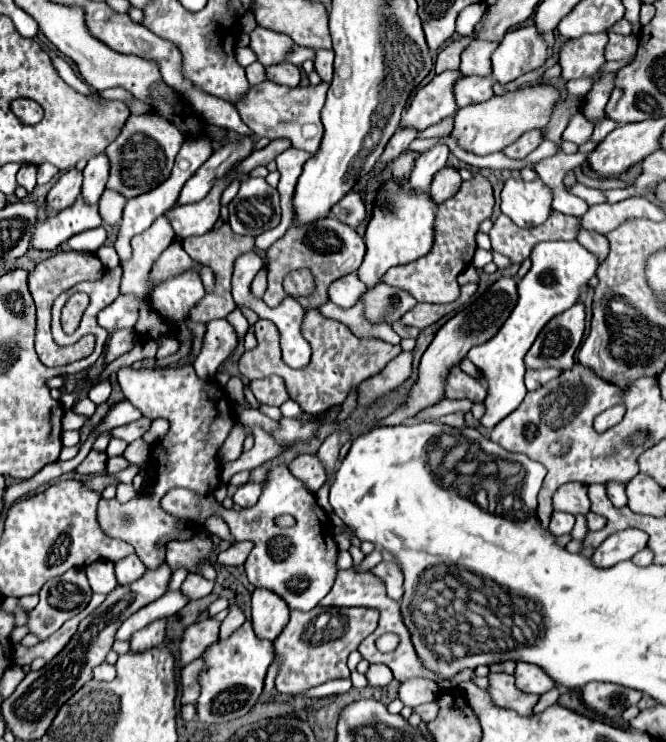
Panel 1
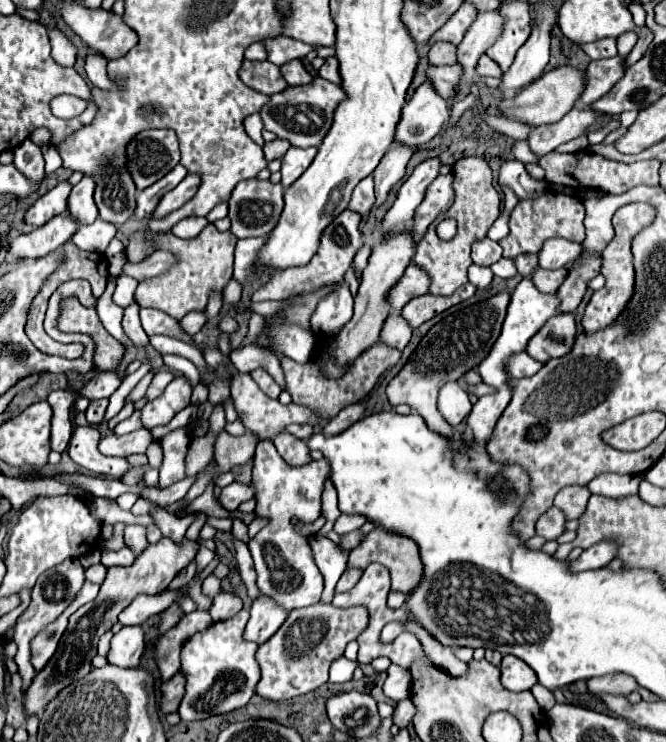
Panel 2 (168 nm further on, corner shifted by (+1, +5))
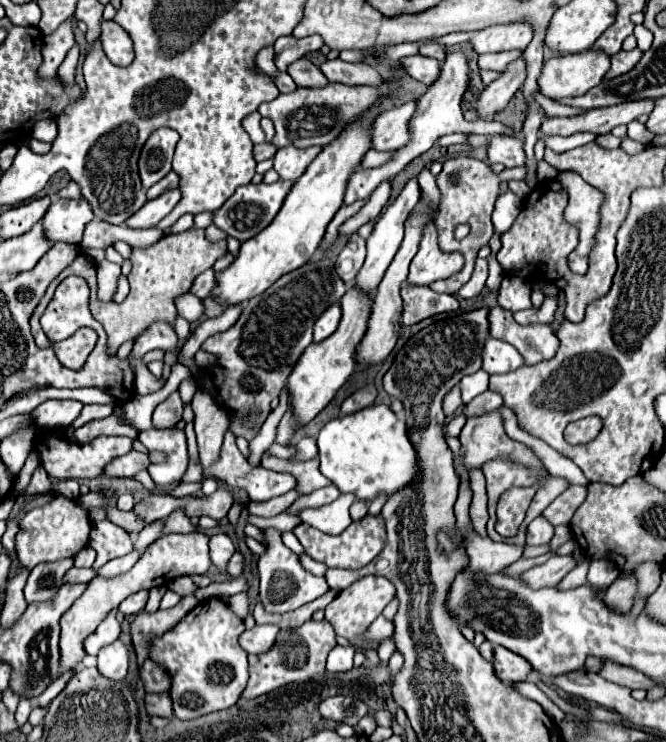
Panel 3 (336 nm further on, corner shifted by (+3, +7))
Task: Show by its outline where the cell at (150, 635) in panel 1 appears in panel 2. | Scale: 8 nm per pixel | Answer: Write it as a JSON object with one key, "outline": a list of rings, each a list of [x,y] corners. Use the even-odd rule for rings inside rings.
{"outline":[[[139,625],[135,627],[123,627],[117,635],[111,639],[111,647],[107,653],[107,661],[117,667],[137,667],[139,659],[143,655],[145,641],[143,641],[143,629]]]}

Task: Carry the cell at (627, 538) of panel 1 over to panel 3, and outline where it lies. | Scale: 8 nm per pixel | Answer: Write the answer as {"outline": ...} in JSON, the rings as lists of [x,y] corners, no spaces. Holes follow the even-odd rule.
{"outline":[[[553,555],[547,563],[525,571],[521,577],[525,577],[525,583],[529,587],[555,587],[575,565],[577,561],[573,559],[573,555]]]}

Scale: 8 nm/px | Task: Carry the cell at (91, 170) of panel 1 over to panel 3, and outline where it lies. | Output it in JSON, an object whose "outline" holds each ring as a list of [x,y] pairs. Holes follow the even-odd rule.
{"outline":[[[85,197],[79,199],[59,199],[55,201],[43,217],[45,235],[57,243],[65,241],[79,245],[85,225],[93,219],[93,211]]]}

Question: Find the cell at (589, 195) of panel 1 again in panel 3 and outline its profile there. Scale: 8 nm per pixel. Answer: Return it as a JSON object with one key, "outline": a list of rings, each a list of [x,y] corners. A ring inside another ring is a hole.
{"outline":[[[495,135],[489,143],[489,163],[503,163],[505,167],[523,167],[527,161],[523,141],[517,137]]]}

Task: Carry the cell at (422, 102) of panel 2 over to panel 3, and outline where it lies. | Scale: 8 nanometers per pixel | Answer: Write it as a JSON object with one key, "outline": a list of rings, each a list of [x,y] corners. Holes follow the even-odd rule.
{"outline":[[[409,101],[401,107],[387,109],[373,121],[373,149],[387,151],[387,149],[401,149],[411,141],[409,133],[409,119],[417,109],[417,101]]]}

